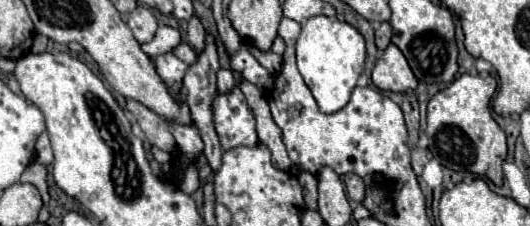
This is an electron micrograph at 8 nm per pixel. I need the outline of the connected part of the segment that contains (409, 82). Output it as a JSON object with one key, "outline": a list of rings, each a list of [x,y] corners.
{"outline":[[[389,44],[383,56],[377,60],[373,68],[373,84],[379,90],[389,92],[407,92],[409,88],[411,90],[417,88],[417,78],[395,44]]]}

